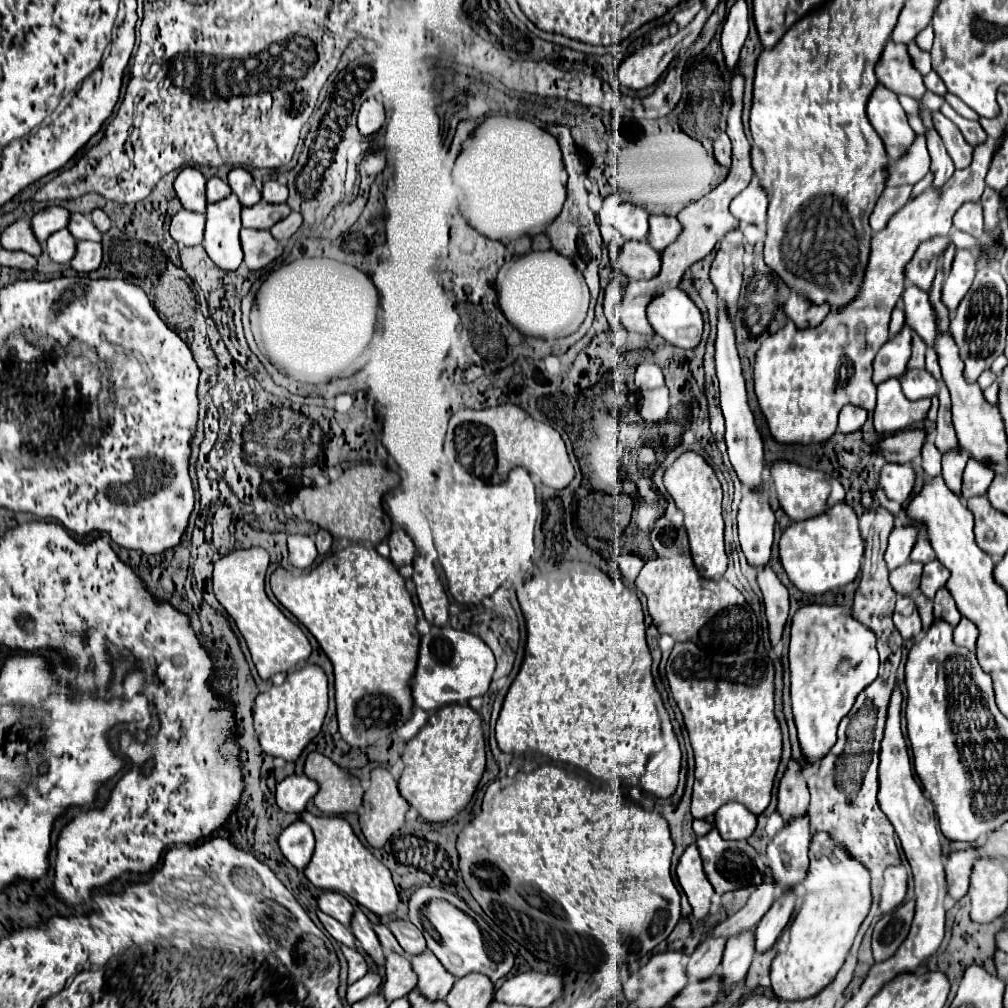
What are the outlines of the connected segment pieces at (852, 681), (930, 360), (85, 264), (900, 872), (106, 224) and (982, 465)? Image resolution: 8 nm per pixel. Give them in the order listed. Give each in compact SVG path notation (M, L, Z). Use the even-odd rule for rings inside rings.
M806 604L792 616L792 640L790 640L790 680L792 680L792 710L798 728L798 740L804 756L810 762L820 760L836 742L836 730L840 720L850 712L856 696L868 688L878 676L878 650L876 634L858 622L852 612L844 612L842 606Z
M928 348L928 352L926 352L926 370L932 376L936 376L936 380L940 380L940 366L936 360L936 352L932 352L932 348Z
M76 242L76 254L72 258L72 268L76 272L94 272L102 262L100 242Z
M902 864L886 868L882 900L880 900L882 912L896 910L904 902L906 890L908 890L908 872L906 872L906 868Z
M96 208L96 210L92 210L92 214L90 214L90 220L94 222L94 226L100 230L100 232L106 232L110 226L112 226L112 222L110 222L110 218L100 210L100 208Z
M968 458L966 470L964 470L964 482L962 482L962 502L966 502L972 496L984 496L990 482L994 478L994 470L988 460L976 460Z

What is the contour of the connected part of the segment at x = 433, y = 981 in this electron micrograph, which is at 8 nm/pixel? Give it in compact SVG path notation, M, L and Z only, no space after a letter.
M422 952L418 956L412 956L410 962L412 970L418 976L416 988L424 996L428 996L428 1000L444 1000L448 988L452 988L456 978L448 974L448 970L438 962L438 958L432 952Z

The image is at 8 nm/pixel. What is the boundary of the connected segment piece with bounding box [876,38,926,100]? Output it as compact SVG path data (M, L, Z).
M892 38L884 48L880 62L876 64L876 76L888 90L896 94L908 94L914 100L920 100L926 92L922 74L918 74L918 70L910 62L906 44L896 44L892 42Z

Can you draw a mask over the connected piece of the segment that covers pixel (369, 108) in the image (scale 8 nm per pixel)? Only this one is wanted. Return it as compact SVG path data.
M368 98L358 112L358 130L364 136L370 136L378 132L382 124L384 124L384 106L378 100Z

